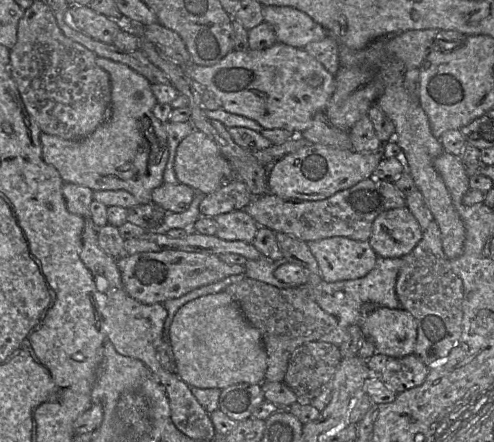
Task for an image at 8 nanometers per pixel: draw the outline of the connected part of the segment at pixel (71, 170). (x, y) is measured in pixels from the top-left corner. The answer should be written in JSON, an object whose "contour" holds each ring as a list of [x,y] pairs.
{"contour":[[[97,57],[96,63],[109,74],[111,81],[111,103],[107,119],[82,139],[68,140],[42,132],[40,135],[42,157],[59,172],[64,182],[82,185],[93,191],[124,190],[132,194],[139,205],[151,203],[152,191],[165,183],[163,175],[169,160],[164,123],[152,112],[154,106],[158,104],[151,90],[152,84],[125,64],[101,57]]]}

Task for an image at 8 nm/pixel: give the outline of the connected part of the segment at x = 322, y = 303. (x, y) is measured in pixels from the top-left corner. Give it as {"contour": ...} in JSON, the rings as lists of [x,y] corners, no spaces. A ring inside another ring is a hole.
{"contour":[[[378,257],[375,267],[364,277],[338,282],[321,281],[313,288],[314,300],[319,306],[338,320],[337,327],[322,337],[322,342],[340,346],[347,335],[347,328],[351,325],[361,325],[364,316],[361,308],[365,303],[371,302],[389,309],[401,309],[396,295],[396,281],[402,265],[401,258]]]}

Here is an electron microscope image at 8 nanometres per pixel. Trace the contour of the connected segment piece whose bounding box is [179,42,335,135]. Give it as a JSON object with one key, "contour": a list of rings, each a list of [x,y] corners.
{"contour":[[[281,42],[263,50],[233,50],[212,66],[194,63],[179,65],[187,77],[210,91],[226,112],[252,119],[264,129],[284,129],[296,135],[308,129],[315,116],[324,112],[335,90],[335,75],[303,48],[291,47]]]}

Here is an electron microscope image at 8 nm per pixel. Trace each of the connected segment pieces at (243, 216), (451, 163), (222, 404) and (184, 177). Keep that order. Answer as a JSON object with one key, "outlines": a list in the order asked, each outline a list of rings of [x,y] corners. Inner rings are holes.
{"outlines":[[[[233,211],[215,217],[216,237],[227,241],[252,243],[259,224],[245,211]]],[[[443,151],[435,160],[434,166],[442,176],[448,187],[454,206],[459,207],[461,201],[471,189],[466,164],[459,157],[447,151]]],[[[237,384],[220,393],[218,409],[229,418],[242,422],[265,401],[262,385]]],[[[193,131],[177,146],[173,170],[180,184],[193,188],[198,194],[207,195],[222,188],[231,177],[231,165],[223,156],[217,144],[200,131]]]]}

